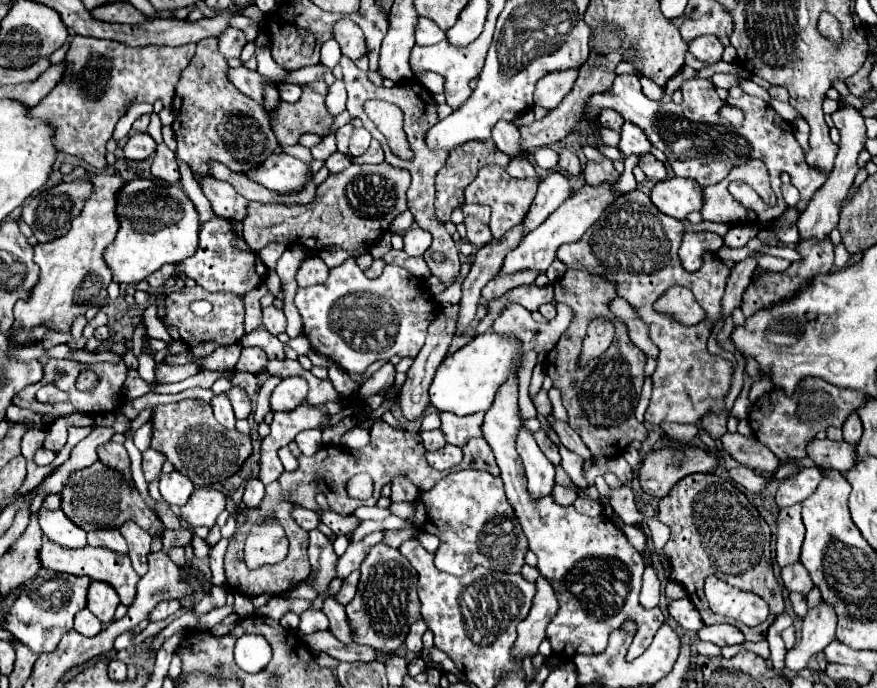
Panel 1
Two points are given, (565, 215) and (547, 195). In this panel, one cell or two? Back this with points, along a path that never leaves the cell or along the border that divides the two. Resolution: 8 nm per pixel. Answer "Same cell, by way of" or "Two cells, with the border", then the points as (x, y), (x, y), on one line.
Two cells, with the border (525, 235), (535, 230), (573, 194)

